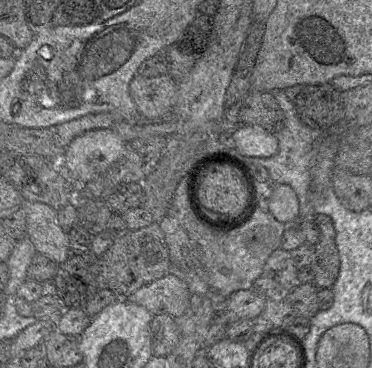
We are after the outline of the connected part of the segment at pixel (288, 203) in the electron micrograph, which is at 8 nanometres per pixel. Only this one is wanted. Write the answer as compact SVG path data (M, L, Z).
M272 184L268 211L279 222L295 224L298 221L299 201L287 184Z

